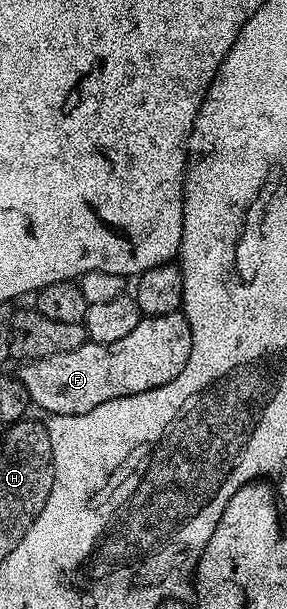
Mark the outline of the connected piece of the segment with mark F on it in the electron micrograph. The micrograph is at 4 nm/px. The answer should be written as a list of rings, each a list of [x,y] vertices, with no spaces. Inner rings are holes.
[[[181,311],[163,316],[145,316],[120,342],[111,344],[81,344],[76,350],[68,350],[68,354],[52,354],[48,358],[28,360],[16,372],[24,390],[28,390],[31,405],[35,409],[43,408],[50,416],[71,416],[72,414],[88,414],[88,410],[96,410],[104,402],[112,402],[112,398],[124,398],[132,394],[140,394],[144,390],[152,390],[156,386],[164,386],[164,382],[172,382],[180,370],[188,362],[188,354],[192,354],[192,330],[188,326]]]

